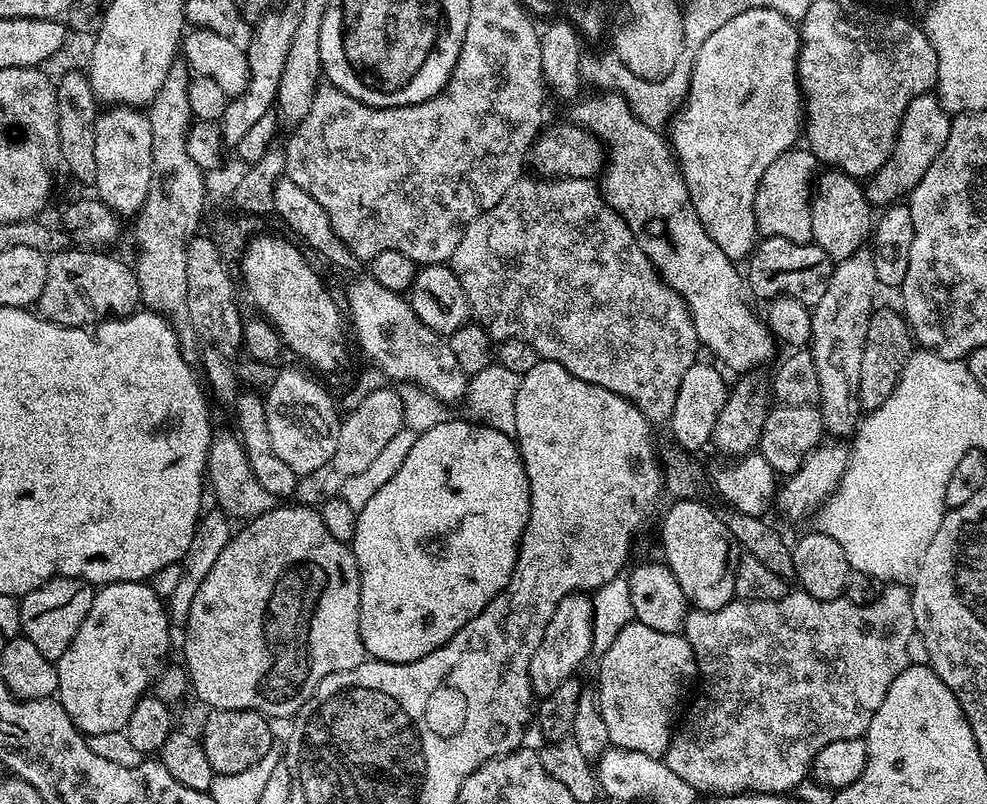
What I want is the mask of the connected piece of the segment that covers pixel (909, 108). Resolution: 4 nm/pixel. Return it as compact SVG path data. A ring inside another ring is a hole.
M925 94L914 98L906 106L904 115L900 118L900 127L892 146L891 156L873 176L867 177L863 185L864 197L869 204L891 206L901 198L907 197L922 178L922 174L926 174L930 162L934 162L934 158L950 134L951 125L949 113L944 111L935 95Z

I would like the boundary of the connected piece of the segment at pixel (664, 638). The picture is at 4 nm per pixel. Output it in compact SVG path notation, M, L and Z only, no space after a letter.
M633 622L624 627L622 634L618 634L618 638L614 638L610 650L606 650L599 660L598 703L602 722L606 722L606 730L610 734L610 745L625 748L627 752L641 752L647 756L663 757L670 746L672 733L677 727L678 717L685 703L684 683L687 680L695 681L698 676L696 656L692 653L690 642L680 632L662 634L662 630L650 630L650 626Z

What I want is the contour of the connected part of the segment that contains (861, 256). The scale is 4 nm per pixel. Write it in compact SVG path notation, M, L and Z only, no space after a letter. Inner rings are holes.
M865 246L833 267L830 286L826 286L822 302L812 308L810 351L814 358L814 368L818 370L818 407L822 414L824 431L832 438L851 437L862 419L862 354L866 350L866 330L870 326L870 318L877 303L876 291L878 285L874 274L872 249Z

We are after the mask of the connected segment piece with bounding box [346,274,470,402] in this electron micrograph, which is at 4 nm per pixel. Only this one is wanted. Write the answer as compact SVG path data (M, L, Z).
M364 274L361 280L354 281L348 288L346 316L351 331L352 328L356 331L361 350L377 364L375 367L385 377L388 375L392 380L404 380L400 382L422 388L445 402L465 399L470 388L470 377L464 373L462 366L458 366L454 350L450 350L445 337L430 330L430 326L414 314L411 303L401 293L378 286L371 275Z

